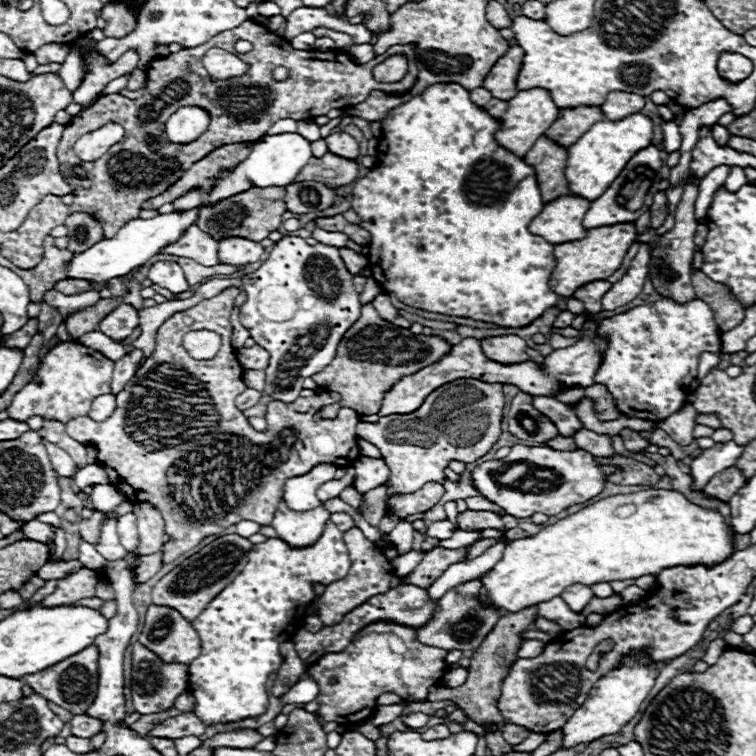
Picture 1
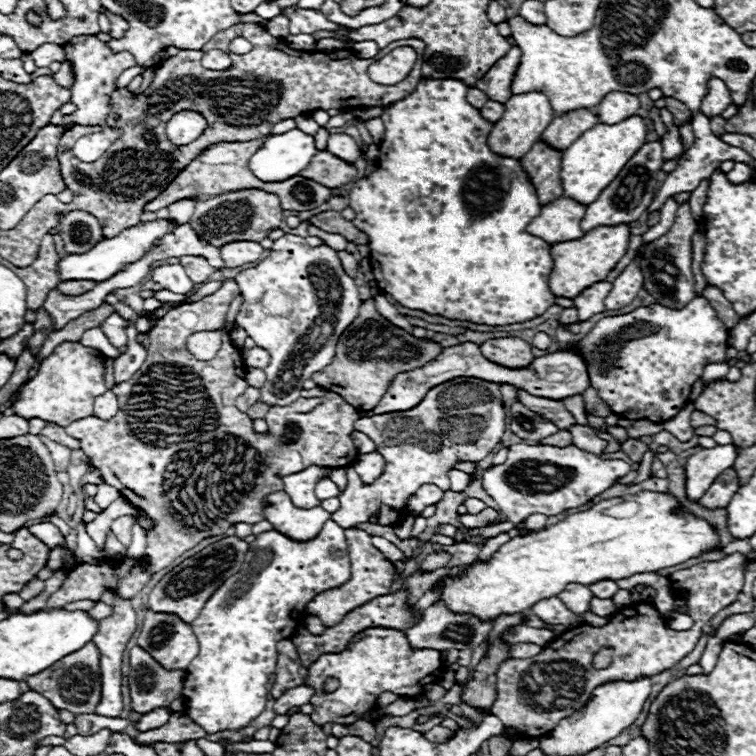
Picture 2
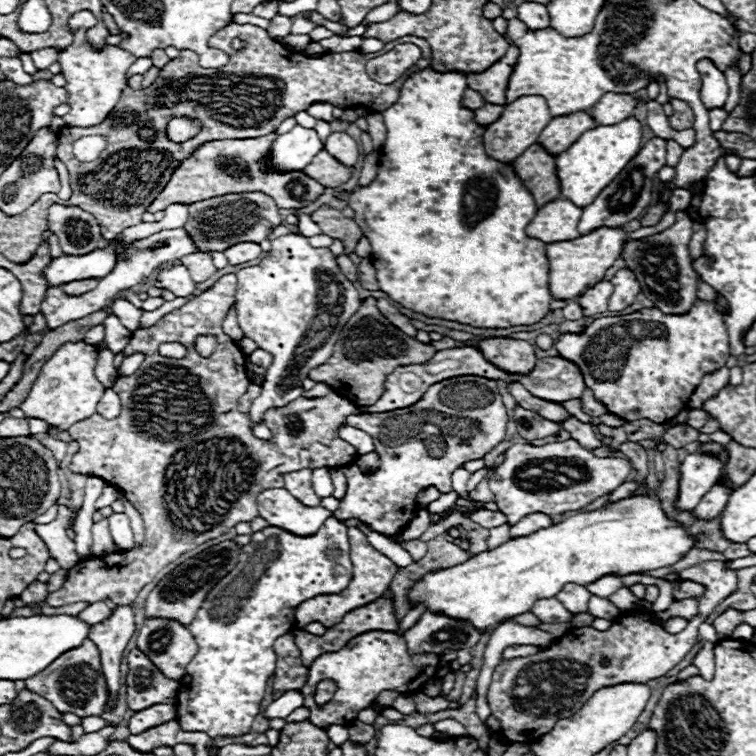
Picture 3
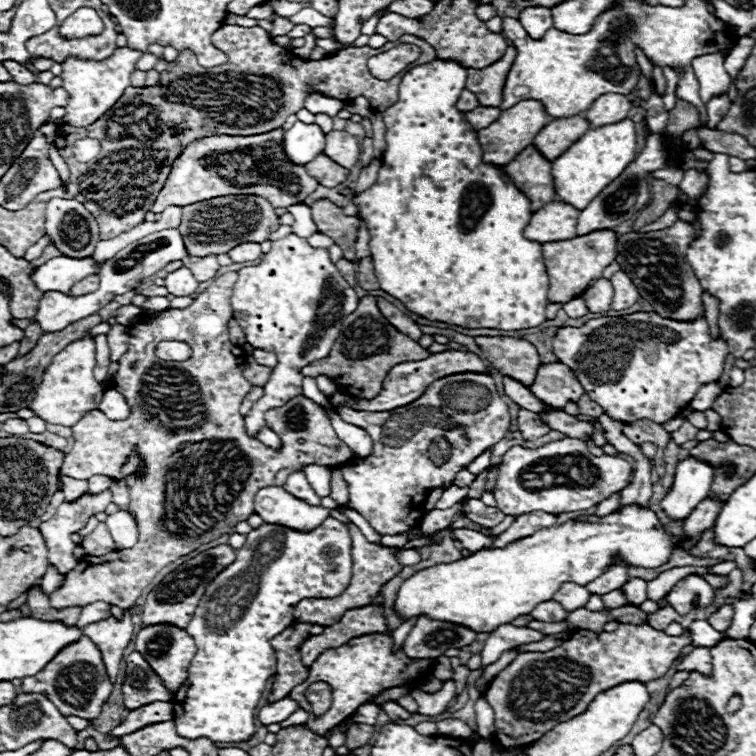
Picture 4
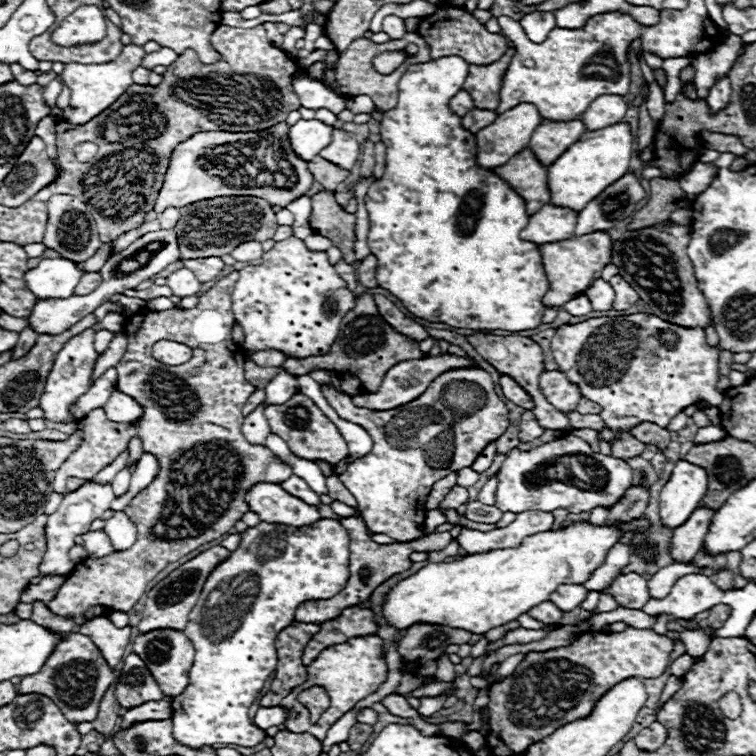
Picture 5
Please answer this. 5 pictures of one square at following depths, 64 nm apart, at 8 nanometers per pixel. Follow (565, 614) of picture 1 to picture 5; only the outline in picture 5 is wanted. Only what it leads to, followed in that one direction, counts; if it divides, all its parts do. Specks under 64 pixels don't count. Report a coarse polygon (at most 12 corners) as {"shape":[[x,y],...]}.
{"shape":[[540,602],[528,610],[534,620],[554,624],[562,612],[552,602]]}

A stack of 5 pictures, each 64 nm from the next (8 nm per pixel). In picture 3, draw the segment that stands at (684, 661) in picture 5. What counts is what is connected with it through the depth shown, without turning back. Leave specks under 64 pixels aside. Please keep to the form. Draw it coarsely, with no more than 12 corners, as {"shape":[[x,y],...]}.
{"shape":[[706,642],[692,660],[702,678],[714,676],[714,646]]}

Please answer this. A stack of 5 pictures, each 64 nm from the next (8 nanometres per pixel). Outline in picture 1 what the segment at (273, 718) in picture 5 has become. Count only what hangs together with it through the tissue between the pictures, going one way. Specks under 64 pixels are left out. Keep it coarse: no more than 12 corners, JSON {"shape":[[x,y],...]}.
{"shape":[[302,678],[284,696],[282,704],[308,704],[318,696],[318,684]]}

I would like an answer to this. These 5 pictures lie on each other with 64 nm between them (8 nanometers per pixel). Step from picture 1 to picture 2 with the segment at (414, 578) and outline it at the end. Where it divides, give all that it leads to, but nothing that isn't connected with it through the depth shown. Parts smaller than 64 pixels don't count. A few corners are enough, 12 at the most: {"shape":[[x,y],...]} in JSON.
{"shape":[[434,552],[424,560],[424,570],[436,570],[450,560],[444,552]]}

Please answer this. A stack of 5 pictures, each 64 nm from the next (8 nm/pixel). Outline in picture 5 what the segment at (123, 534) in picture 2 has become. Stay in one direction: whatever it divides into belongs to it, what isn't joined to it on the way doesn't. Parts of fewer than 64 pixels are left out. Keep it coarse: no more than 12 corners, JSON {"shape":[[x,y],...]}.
{"shape":[[124,512],[106,520],[114,550],[136,542],[136,526]]}

